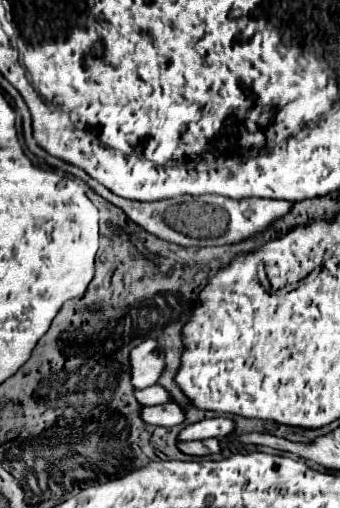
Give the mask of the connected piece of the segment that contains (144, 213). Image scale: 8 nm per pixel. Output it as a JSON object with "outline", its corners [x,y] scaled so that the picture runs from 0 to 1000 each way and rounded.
{"outline":[[[112,291],[106,307],[135,315],[135,323],[159,331],[176,331],[194,343],[212,343],[247,354],[282,382],[294,382],[335,406],[359,409],[371,425],[388,437],[412,441],[424,453],[447,457],[453,465],[476,472],[494,472],[529,484],[665,484],[665,480],[718,476],[724,469],[741,469],[753,457],[776,457],[818,429],[835,429],[865,406],[865,398],[841,398],[841,394],[788,394],[788,390],[682,394],[682,390],[653,390],[653,386],[529,386],[529,390],[465,394],[465,398],[394,398],[394,394],[371,394],[371,390],[329,382],[318,370],[306,370],[282,354],[271,354],[259,343],[247,343],[247,335],[135,303],[124,291]]]}

